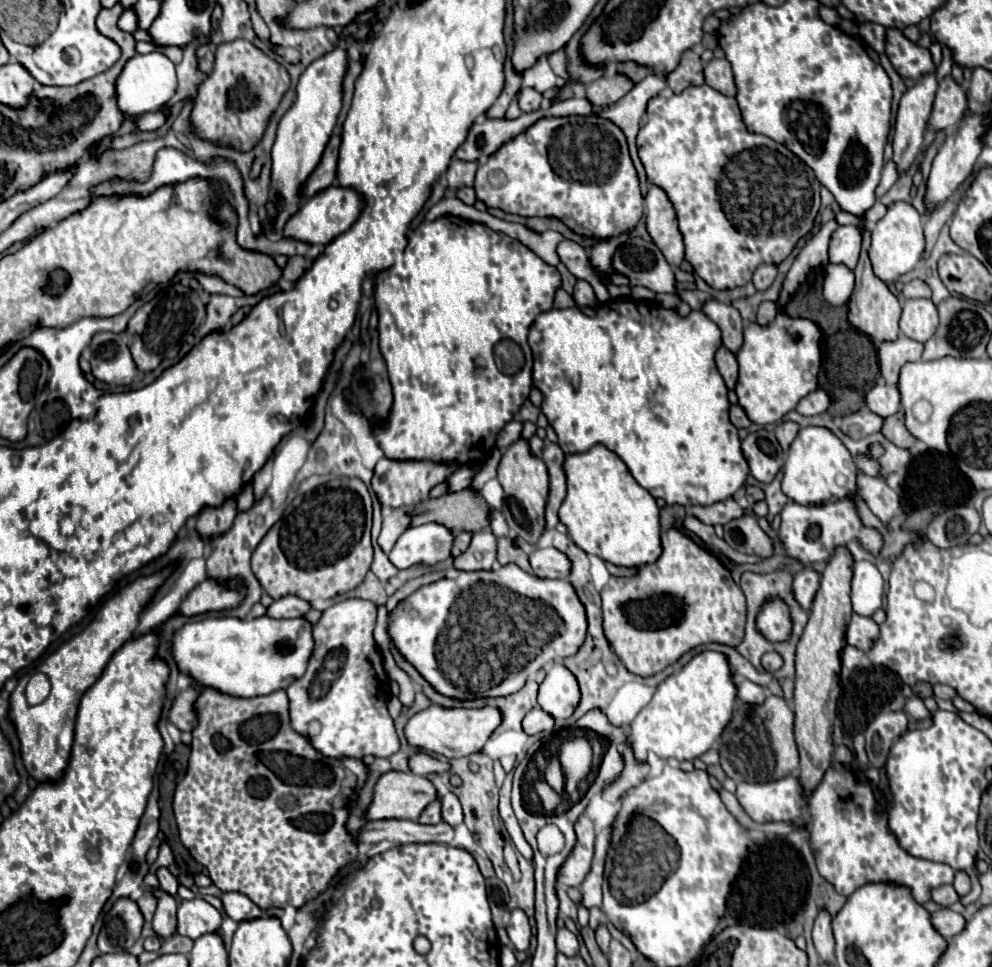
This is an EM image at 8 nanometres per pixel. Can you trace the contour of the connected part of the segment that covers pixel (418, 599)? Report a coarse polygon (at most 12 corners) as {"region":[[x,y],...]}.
{"region":[[517,564],[417,588],[387,634],[435,692],[515,694],[585,640]]}

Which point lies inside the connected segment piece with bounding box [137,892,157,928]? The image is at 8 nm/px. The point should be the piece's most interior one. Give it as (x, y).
(147, 905)

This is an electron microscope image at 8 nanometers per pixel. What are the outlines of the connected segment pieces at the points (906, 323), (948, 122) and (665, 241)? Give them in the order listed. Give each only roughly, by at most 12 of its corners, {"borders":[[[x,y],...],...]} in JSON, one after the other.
{"borders":[[[909,298],[901,334],[925,342],[937,330],[937,308],[927,298]],[[951,76],[939,82],[929,130],[961,122],[967,96]],[[649,186],[645,226],[671,266],[683,262],[681,232],[665,192]]]}

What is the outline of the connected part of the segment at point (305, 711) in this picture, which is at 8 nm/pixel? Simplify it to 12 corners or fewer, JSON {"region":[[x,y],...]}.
{"region":[[375,604],[313,624],[291,728],[327,758],[399,750]]}

